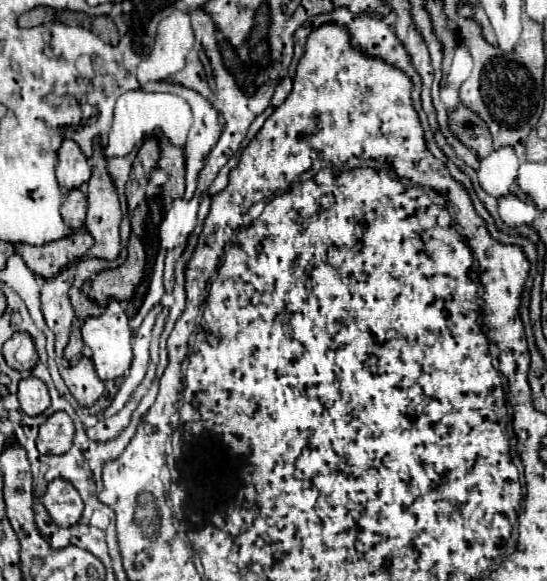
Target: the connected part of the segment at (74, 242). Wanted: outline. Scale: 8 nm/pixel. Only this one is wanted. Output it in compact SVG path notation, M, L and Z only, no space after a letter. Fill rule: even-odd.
M77 231L71 233L69 237L45 243L41 247L23 243L21 257L35 275L51 279L67 265L75 263L77 259L83 259L91 245L93 245L93 237L87 231Z

